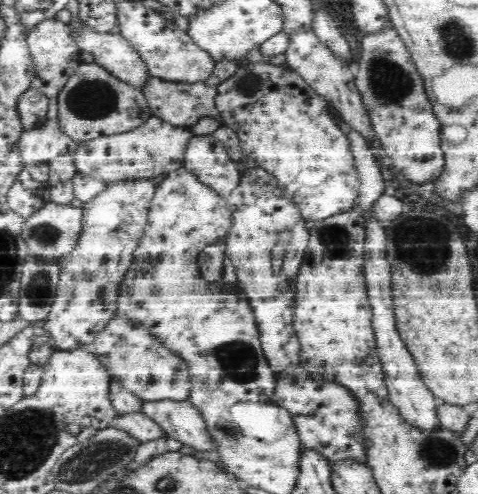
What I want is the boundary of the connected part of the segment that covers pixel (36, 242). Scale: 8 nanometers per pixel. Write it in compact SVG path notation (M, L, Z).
M50 201L42 210L32 214L24 223L22 235L31 254L40 254L46 261L60 260L67 256L78 243L83 228L83 208L59 205Z

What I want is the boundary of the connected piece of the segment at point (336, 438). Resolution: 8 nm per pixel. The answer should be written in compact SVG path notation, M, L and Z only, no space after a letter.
M296 362L276 372L271 400L290 413L291 424L301 442L303 451L314 451L328 464L352 461L369 464L368 421L364 415L364 402L345 383L314 376L306 371L305 364Z

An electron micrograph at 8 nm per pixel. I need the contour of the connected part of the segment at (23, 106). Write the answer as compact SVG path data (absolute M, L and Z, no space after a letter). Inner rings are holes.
M32 86L21 96L18 112L26 131L37 129L48 120L48 99Z

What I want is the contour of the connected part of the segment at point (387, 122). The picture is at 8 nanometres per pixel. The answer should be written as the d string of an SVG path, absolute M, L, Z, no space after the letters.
M386 19L378 30L364 33L362 50L355 69L355 83L369 110L371 124L381 142L389 164L414 184L426 184L438 178L444 157L438 138L438 119L430 109L422 77L394 23Z

